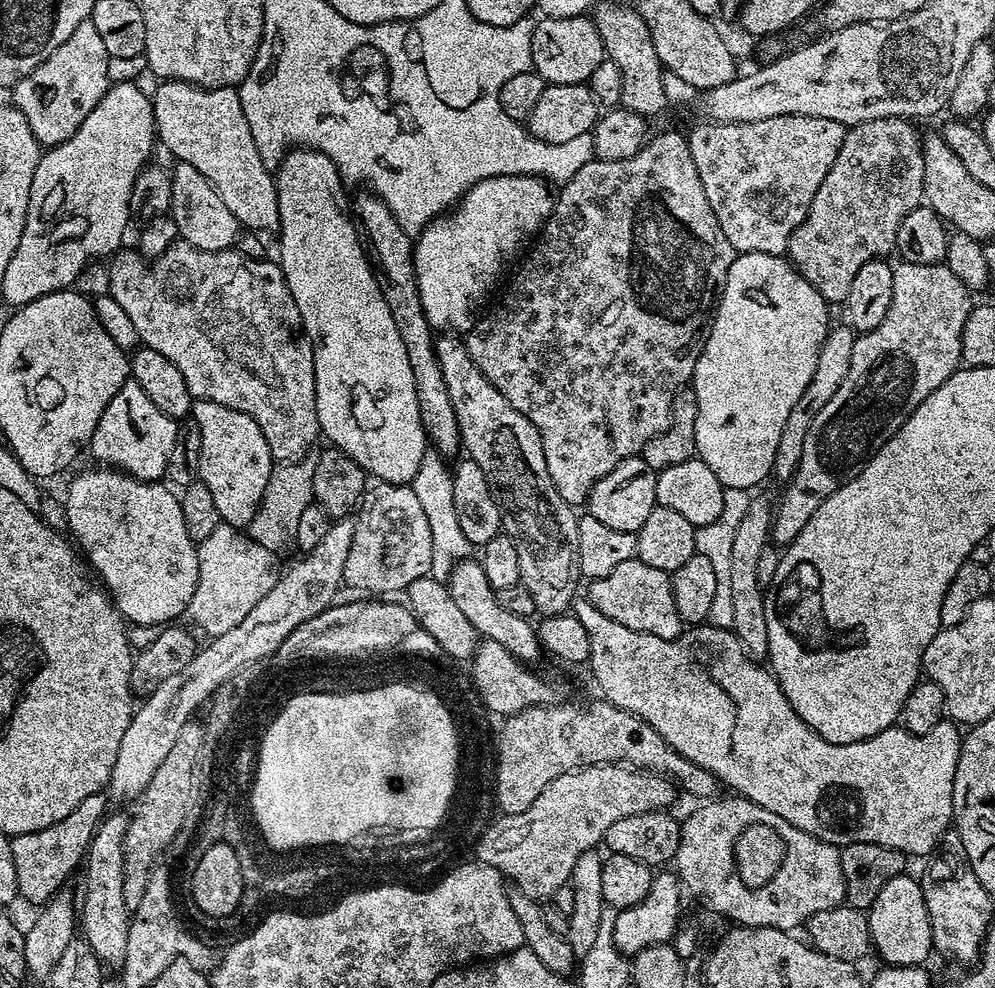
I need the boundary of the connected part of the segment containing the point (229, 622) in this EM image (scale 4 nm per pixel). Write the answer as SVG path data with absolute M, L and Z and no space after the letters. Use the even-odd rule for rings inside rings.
M223 522L199 541L198 551L200 577L186 616L198 627L205 628L208 634L220 636L226 630L234 630L234 626L238 626L238 622L242 622L242 618L246 618L246 614L270 594L278 579L278 556L251 540L247 531Z

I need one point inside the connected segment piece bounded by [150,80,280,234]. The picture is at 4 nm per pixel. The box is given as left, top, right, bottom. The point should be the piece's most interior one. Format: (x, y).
(204, 127)

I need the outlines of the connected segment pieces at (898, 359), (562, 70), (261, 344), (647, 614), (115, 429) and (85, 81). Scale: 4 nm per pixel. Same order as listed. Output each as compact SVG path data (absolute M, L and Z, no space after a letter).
M900 262L892 273L894 298L890 298L886 318L874 330L857 335L846 382L838 386L838 394L810 422L806 446L802 446L802 462L798 462L798 470L783 487L780 508L778 504L772 517L773 545L792 544L802 534L802 526L814 518L814 510L845 480L857 476L864 463L903 426L918 405L961 367L964 327L974 307L968 288L945 263Z
M587 15L537 19L532 29L532 44L532 67L548 84L583 84L606 59L602 38Z
M183 242L171 244L162 255L155 257L151 263L139 251L124 251L117 251L111 257L110 262L112 264L107 265L108 295L114 298L114 302L120 303L126 309L126 315L134 321L134 330L138 330L140 344L146 348L153 348L165 358L170 358L170 361L178 366L178 371L185 378L190 394L196 400L218 402L230 410L250 414L254 418L254 422L258 422L262 434L266 434L266 446L270 446L273 461L291 462L303 460L305 456L309 455L313 451L312 443L315 442L316 436L318 440L321 435L318 410L316 409L316 379L314 378L312 343L304 334L298 314L298 306L290 294L284 271L280 269L279 263L272 261L271 264L271 259L268 258L251 260L232 248L223 248L221 252L207 252Z
M627 560L606 578L598 578L587 585L586 598L606 618L614 622L622 622L635 632L654 634L663 640L678 638L682 631L682 621L678 614L678 606L674 604L672 577L662 570L654 570L654 566L646 566L641 560Z
M129 379L122 386L122 390L118 390L118 394L114 394L114 398L110 398L110 406L106 406L106 410L102 410L102 418L98 418L98 426L92 435L90 445L90 453L92 452L93 461L99 462L101 465L115 468L121 472L128 473L135 480L159 481L168 470L168 455L174 450L174 442L176 441L177 421L167 417L150 400L150 396L142 390L142 386L134 379Z
M91 19L83 20L30 74L26 74L17 84L10 89L11 103L28 120L30 130L34 138L41 146L55 146L66 142L86 122L86 114L102 102L102 98L108 92L110 81L108 78L109 54L98 30L94 30Z

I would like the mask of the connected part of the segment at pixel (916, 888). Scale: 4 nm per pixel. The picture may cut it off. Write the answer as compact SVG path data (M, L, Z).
M915 875L890 878L886 886L882 886L878 898L874 898L866 915L875 955L880 955L885 965L920 966L925 963L924 959L928 955L933 955L930 914L926 910L924 891Z

